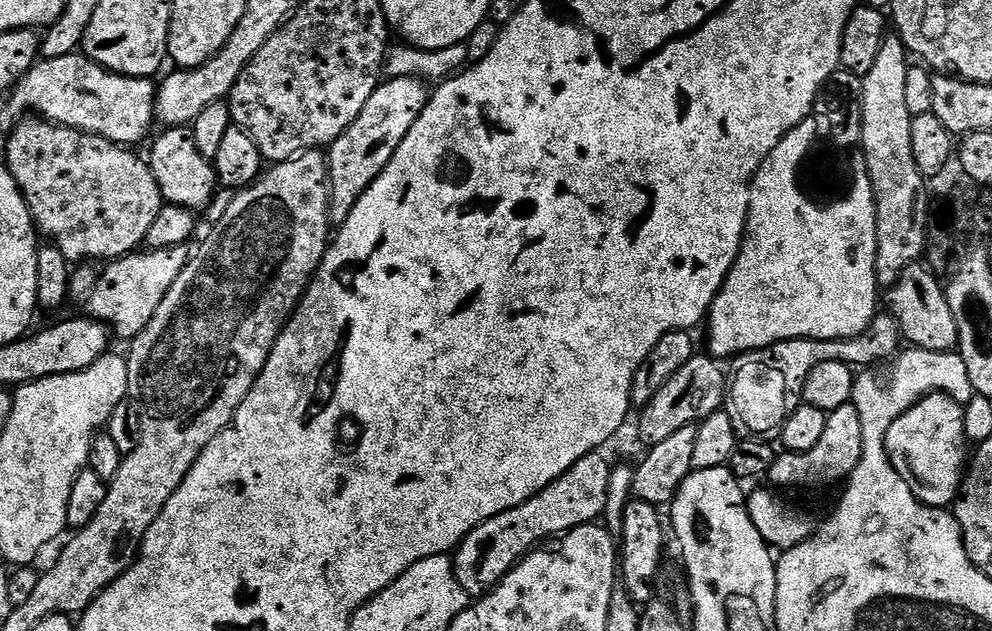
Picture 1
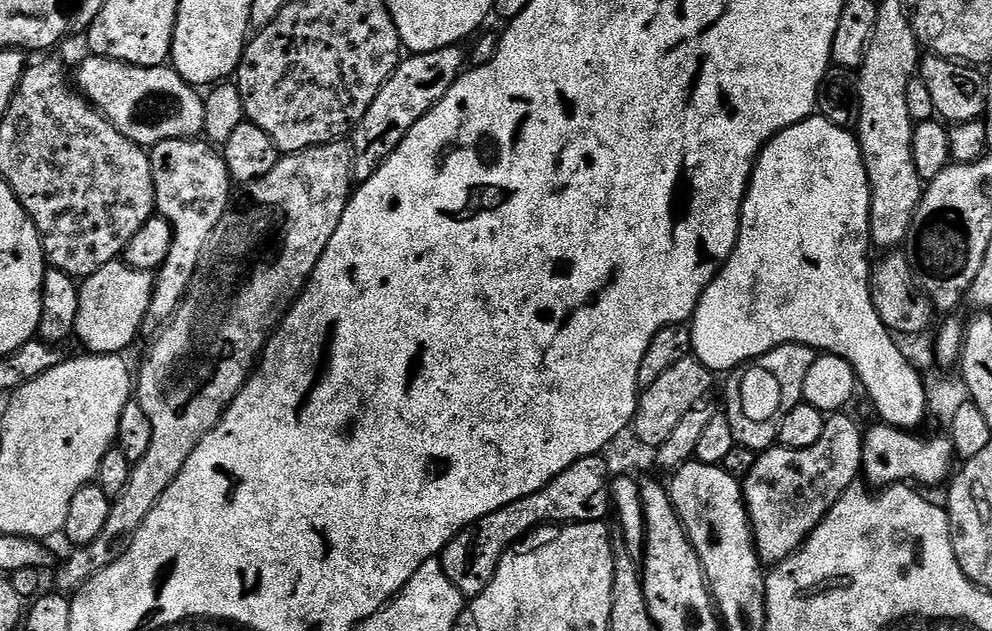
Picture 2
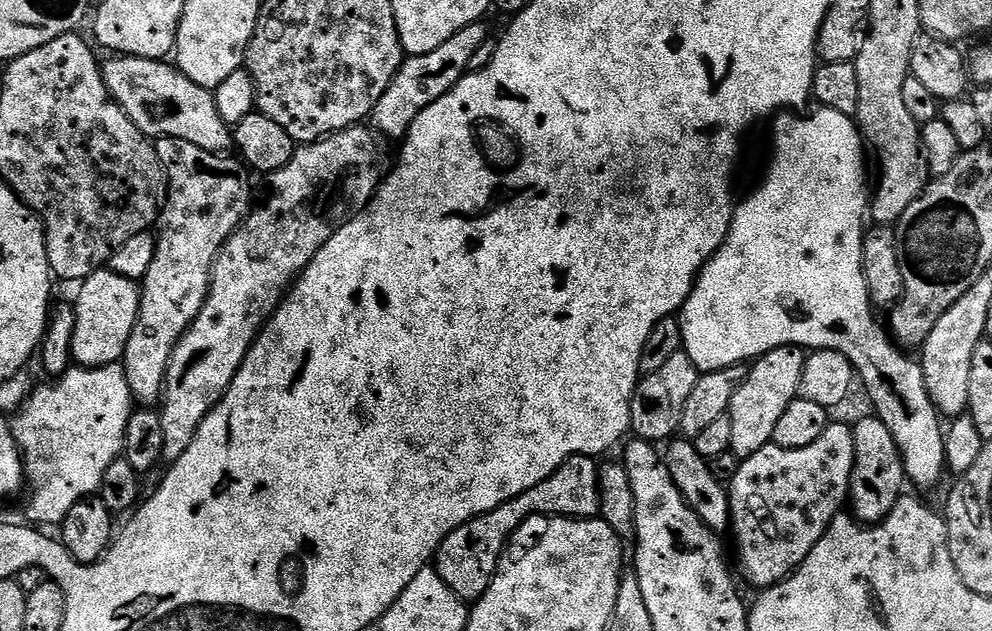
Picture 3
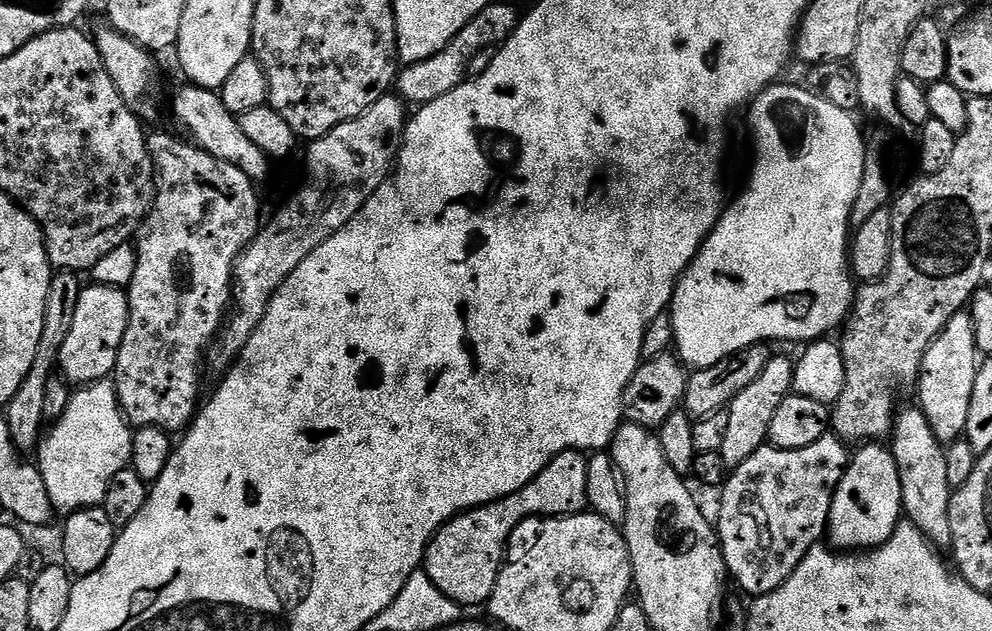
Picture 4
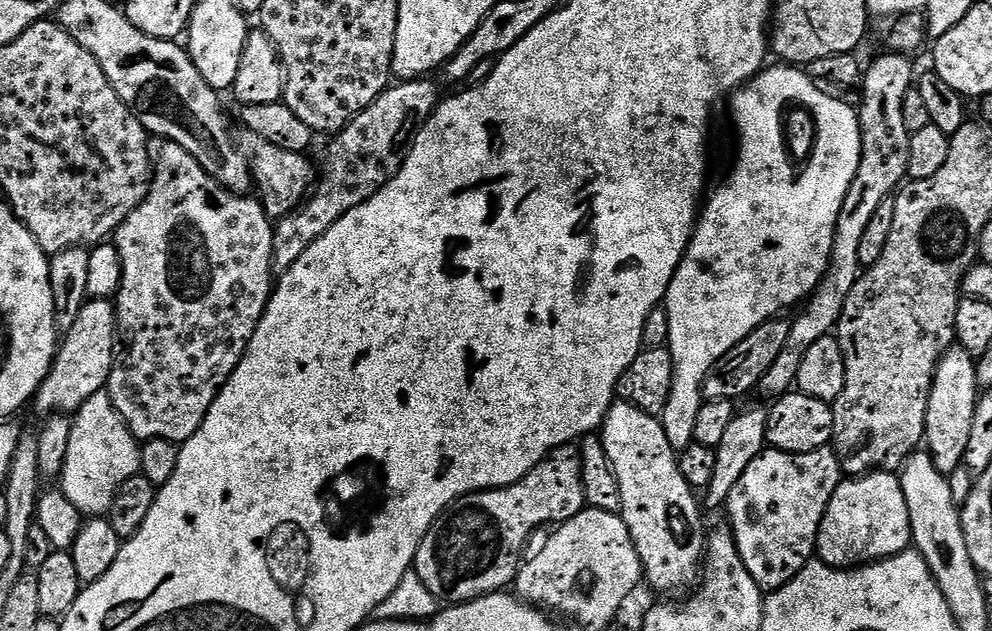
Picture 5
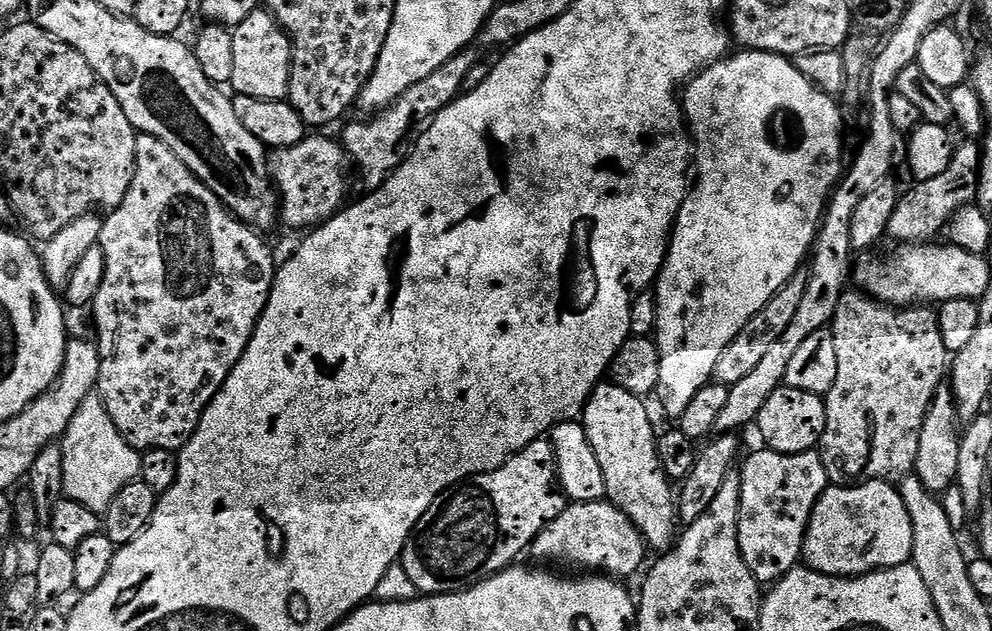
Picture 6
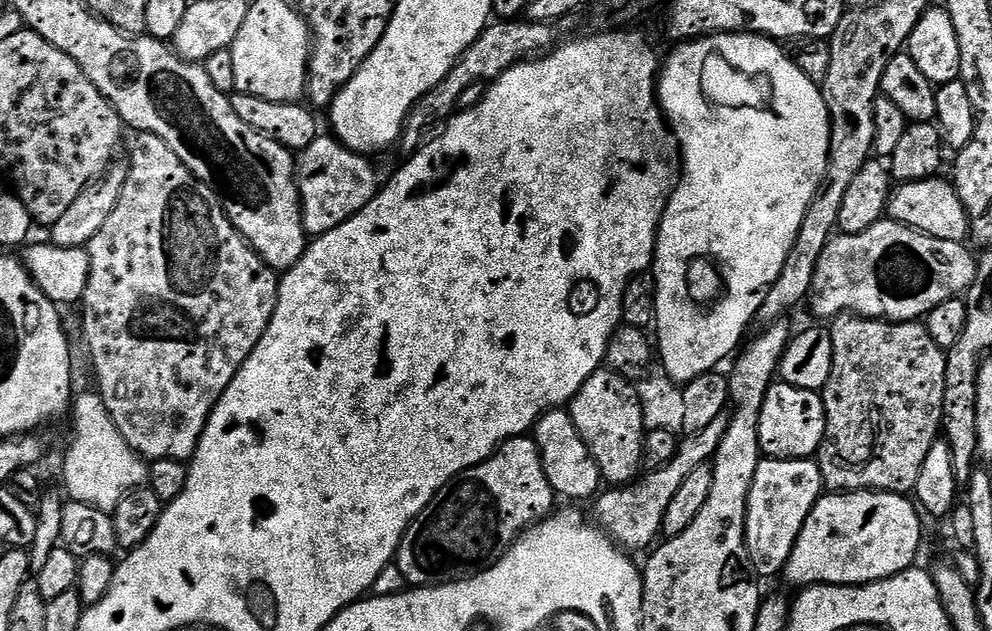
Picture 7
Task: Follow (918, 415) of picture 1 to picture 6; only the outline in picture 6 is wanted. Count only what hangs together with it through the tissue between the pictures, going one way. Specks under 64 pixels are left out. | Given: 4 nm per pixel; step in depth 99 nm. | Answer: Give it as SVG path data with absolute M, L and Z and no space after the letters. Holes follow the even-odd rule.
M886 480L851 486L829 486L820 495L804 539L803 563L827 576L864 576L882 568L909 563L914 546L914 526L899 487Z

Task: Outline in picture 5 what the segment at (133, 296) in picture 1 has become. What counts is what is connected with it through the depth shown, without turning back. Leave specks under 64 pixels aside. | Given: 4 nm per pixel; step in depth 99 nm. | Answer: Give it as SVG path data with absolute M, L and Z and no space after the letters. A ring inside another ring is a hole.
M89 299L70 330L63 333L52 369L36 391L34 405L43 414L75 414L86 398L105 391L116 351L116 310L112 300Z

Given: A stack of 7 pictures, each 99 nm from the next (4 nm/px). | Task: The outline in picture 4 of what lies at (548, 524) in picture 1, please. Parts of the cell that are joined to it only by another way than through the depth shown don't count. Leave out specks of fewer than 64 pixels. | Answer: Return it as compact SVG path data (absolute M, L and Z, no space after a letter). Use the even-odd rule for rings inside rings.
M577 450L563 452L554 457L522 490L510 494L501 500L483 504L481 508L471 508L468 512L452 517L444 524L424 552L422 570L450 598L461 606L467 604L487 605L496 585L501 568L505 567L504 551L508 548L508 539L516 532L516 527L531 516L555 518L558 516L576 516L588 508L586 494L586 474L588 456Z

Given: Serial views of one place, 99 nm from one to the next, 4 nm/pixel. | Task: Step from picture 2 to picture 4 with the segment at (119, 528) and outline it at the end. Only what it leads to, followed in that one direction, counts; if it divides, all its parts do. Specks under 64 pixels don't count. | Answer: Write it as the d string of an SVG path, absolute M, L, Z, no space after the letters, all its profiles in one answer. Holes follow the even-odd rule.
M399 95L383 96L378 98L378 102L374 102L374 106L370 106L370 110L366 110L358 118L350 122L342 122L342 126L334 126L330 134L313 140L307 145L308 153L304 156L304 169L300 172L300 181L297 182L296 189L277 206L276 213L269 220L267 217L261 223L256 237L249 242L248 247L236 260L236 270L232 274L234 307L214 341L214 347L210 352L210 364L224 370L235 361L240 351L246 346L246 342L250 342L258 322L262 322L270 298L274 298L282 282L286 282L286 278L290 278L290 274L294 274L296 267L314 250L318 250L322 242L331 238L338 229L346 227L360 213L365 202L384 185L384 181L393 171L400 149L404 147L404 133L408 131L410 119L410 112L407 110L409 111L405 101L401 100Z

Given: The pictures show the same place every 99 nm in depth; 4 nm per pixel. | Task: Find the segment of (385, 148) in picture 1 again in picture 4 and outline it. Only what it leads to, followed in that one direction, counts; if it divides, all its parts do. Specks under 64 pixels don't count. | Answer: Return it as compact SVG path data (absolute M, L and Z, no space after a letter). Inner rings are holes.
M490 2L473 20L446 45L438 54L426 58L417 64L409 64L396 77L395 91L401 100L409 105L423 106L442 98L442 94L450 94L459 84L463 84L468 76L470 62L474 62L474 54L487 48L496 48L510 38L518 23L518 12L512 4L496 4Z

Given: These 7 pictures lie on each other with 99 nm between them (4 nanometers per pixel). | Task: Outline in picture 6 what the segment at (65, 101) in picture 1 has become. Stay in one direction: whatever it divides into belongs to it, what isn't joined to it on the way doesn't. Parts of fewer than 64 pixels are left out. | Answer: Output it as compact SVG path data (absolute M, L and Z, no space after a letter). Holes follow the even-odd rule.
M308 134L298 146L279 149L274 156L274 183L280 198L282 224L303 230L315 230L327 224L349 199L352 172L354 176L354 165L343 143L336 141L335 144L324 134Z

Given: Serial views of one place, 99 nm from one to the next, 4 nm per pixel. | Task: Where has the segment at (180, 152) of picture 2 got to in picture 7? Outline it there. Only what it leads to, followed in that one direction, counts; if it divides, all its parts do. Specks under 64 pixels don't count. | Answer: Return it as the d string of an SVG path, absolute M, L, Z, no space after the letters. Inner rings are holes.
M140 132L137 140L133 142L132 149L126 159L128 176L124 179L122 194L110 214L102 230L94 234L94 238L86 245L90 258L90 278L86 282L82 309L84 308L84 340L88 343L88 352L92 355L92 368L96 371L96 384L100 397L104 400L106 410L110 410L110 418L114 418L114 426L118 426L118 434L126 438L126 442L145 461L161 460L162 458L174 458L185 462L191 461L196 452L198 442L206 430L206 422L214 410L214 406L222 398L226 386L238 374L242 362L250 358L254 346L266 334L266 326L270 326L270 318L276 309L278 302L278 290L280 282L277 272L253 250L242 237L240 232L230 221L227 214L222 210L214 190L206 186L158 138L149 132Z

